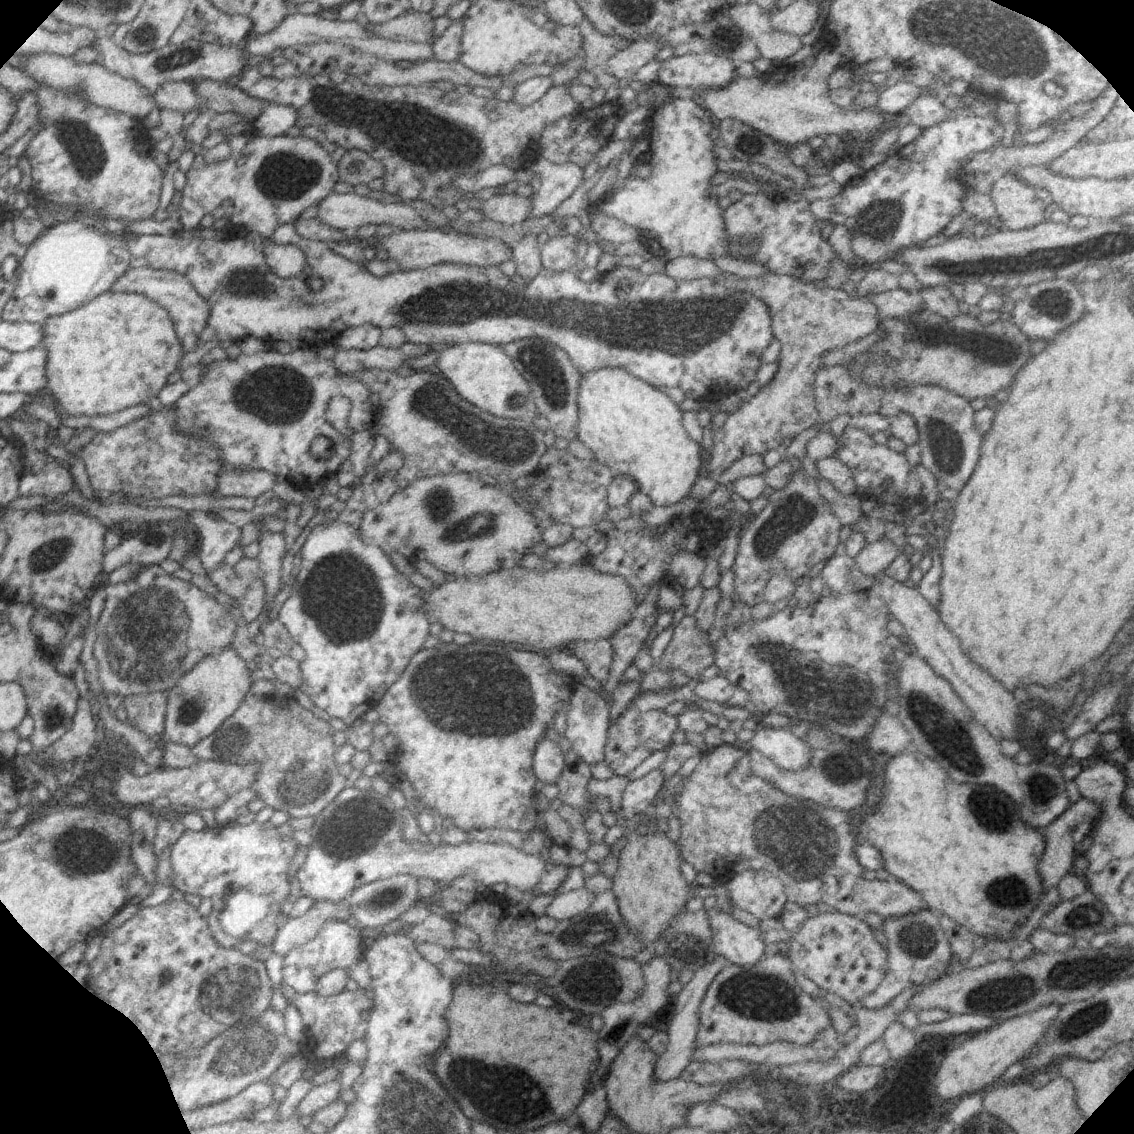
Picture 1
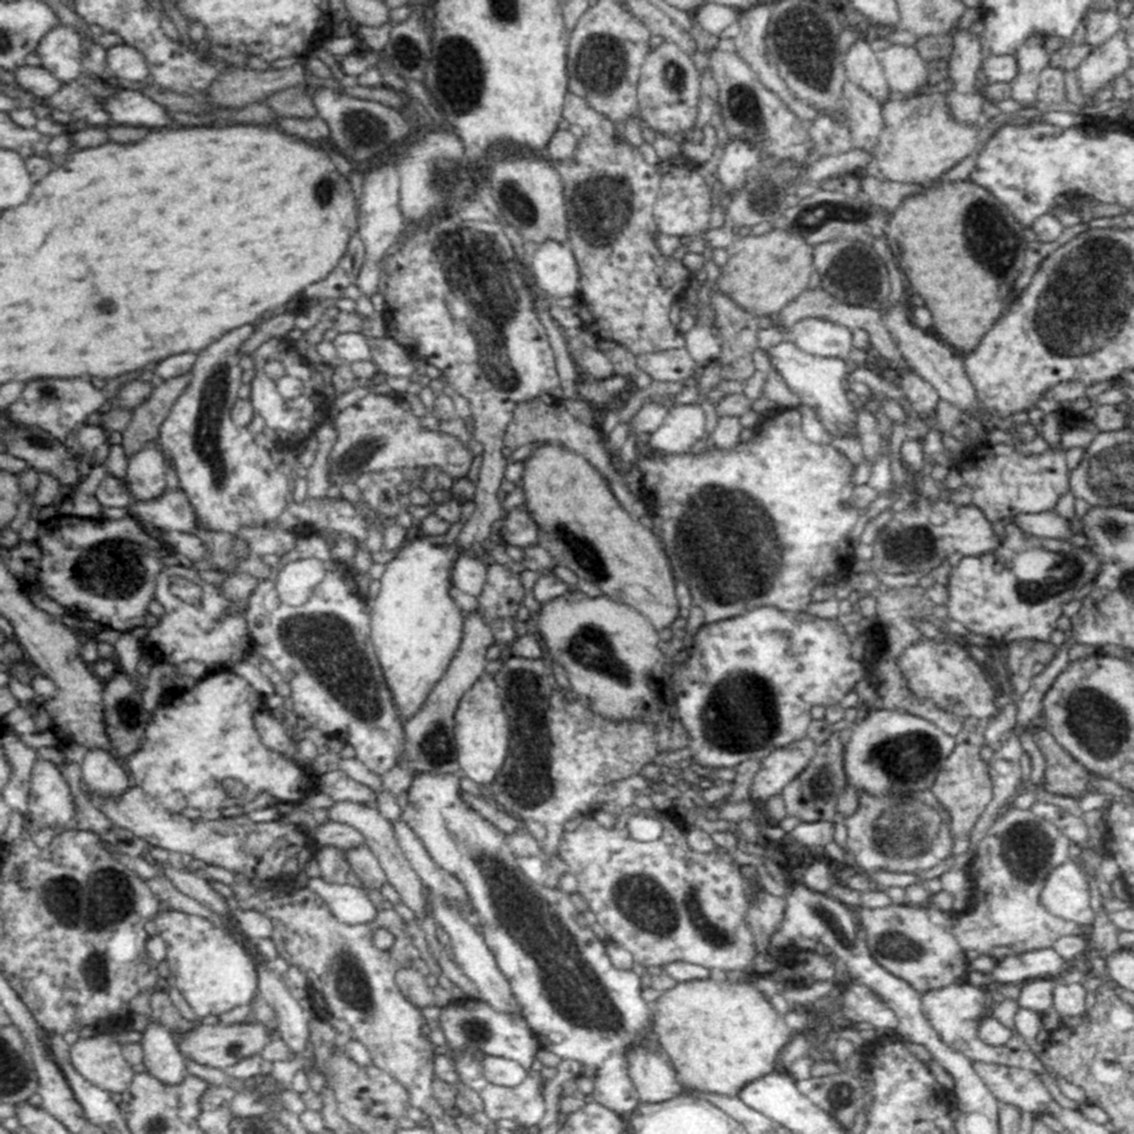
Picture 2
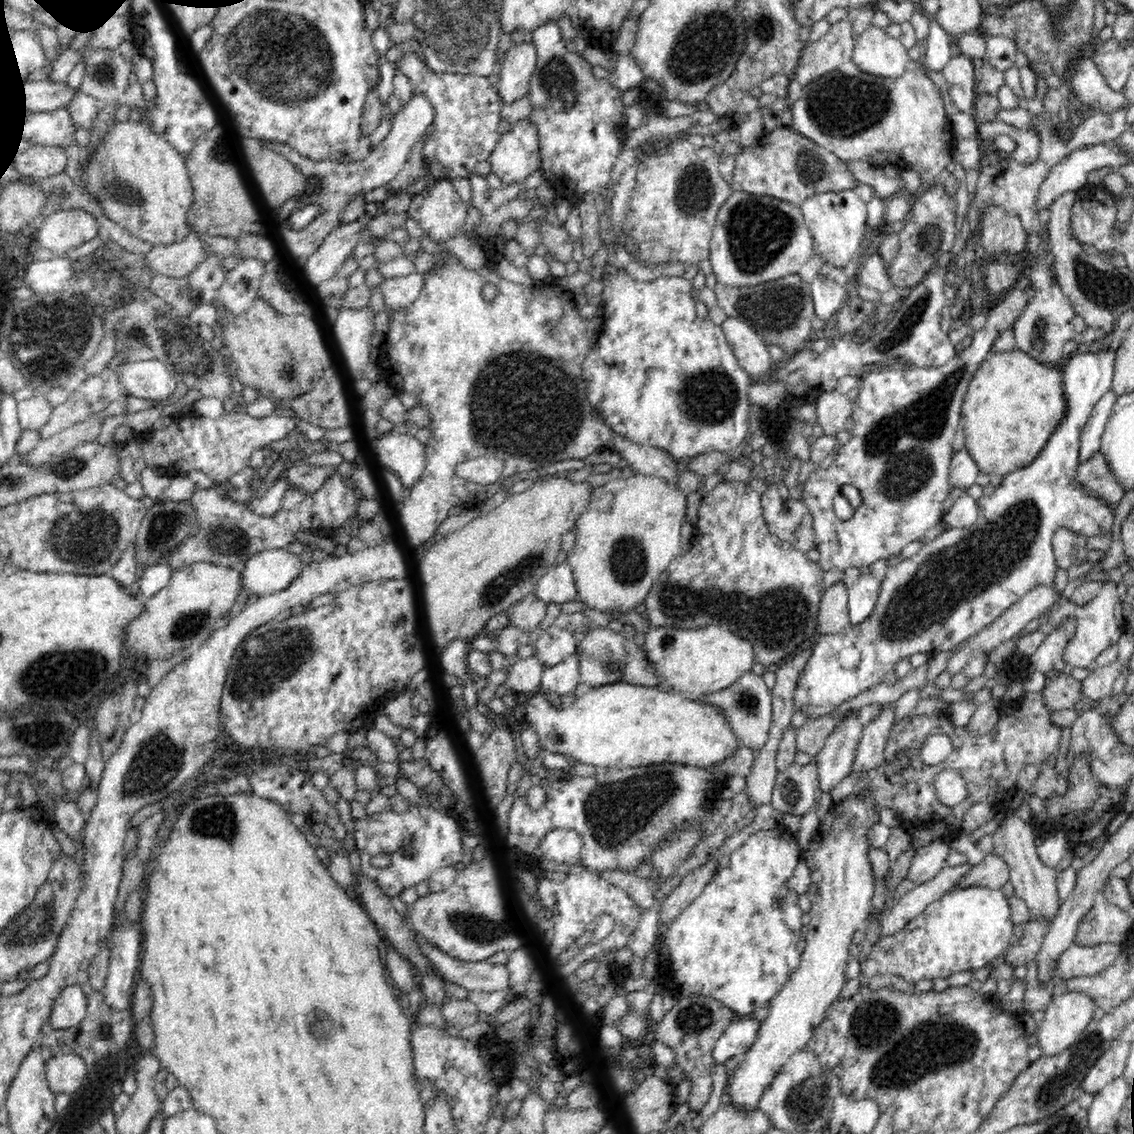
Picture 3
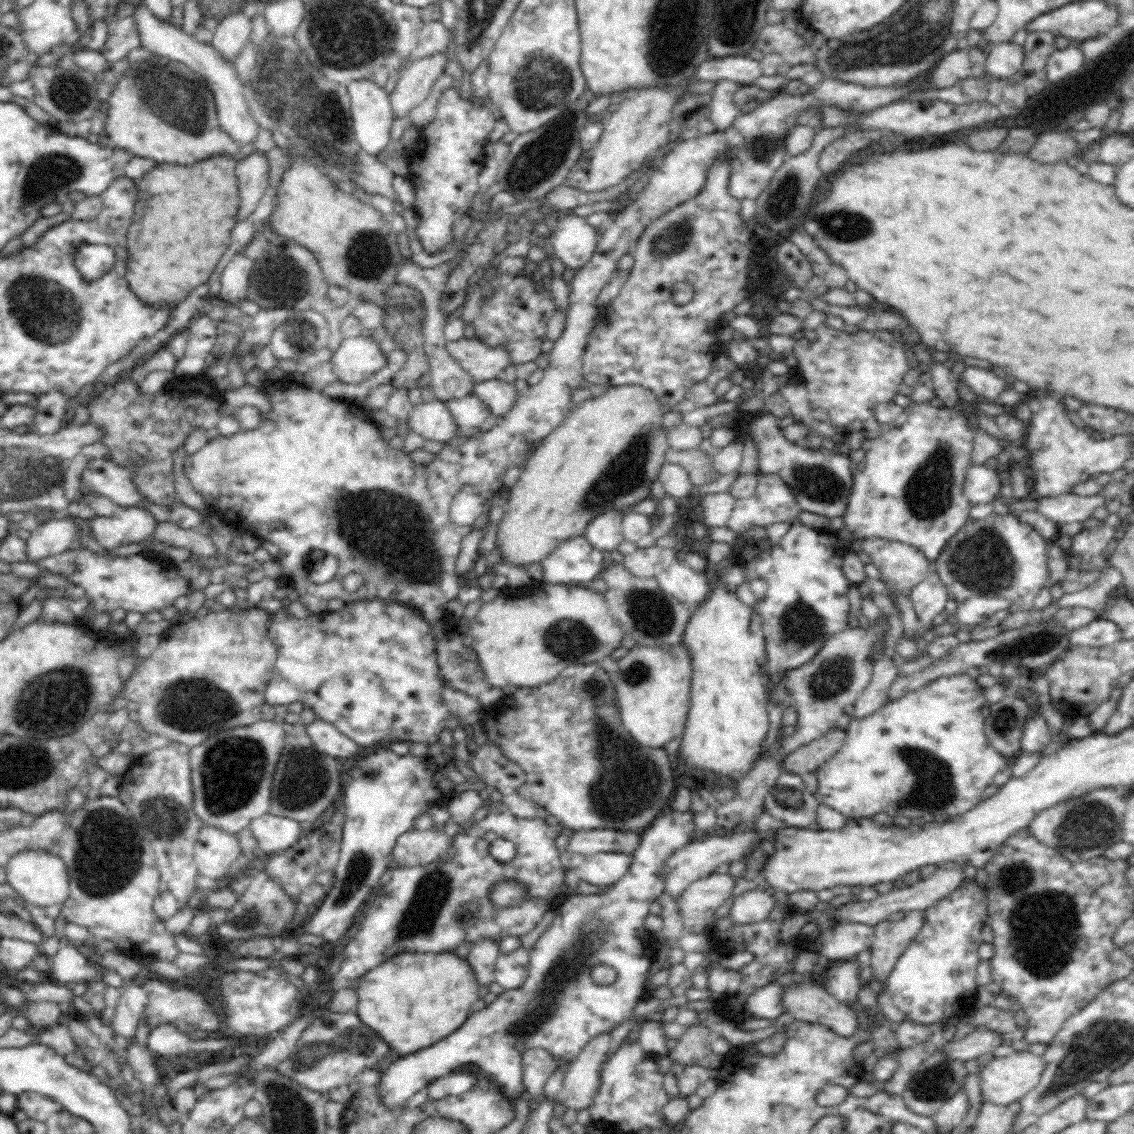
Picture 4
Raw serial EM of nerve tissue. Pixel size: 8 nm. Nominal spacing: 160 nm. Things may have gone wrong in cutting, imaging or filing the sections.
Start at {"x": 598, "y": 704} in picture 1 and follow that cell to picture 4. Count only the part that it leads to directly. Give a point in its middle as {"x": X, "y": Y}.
{"x": 431, "y": 420}

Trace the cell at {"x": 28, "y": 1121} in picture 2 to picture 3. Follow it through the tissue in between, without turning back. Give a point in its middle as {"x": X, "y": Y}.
{"x": 1105, "y": 1106}

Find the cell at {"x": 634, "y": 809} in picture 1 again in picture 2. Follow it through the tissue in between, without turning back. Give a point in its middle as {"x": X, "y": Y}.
{"x": 671, "y": 365}

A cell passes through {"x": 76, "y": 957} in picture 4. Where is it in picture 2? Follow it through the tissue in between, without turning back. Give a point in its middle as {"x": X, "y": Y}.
{"x": 1033, "y": 965}

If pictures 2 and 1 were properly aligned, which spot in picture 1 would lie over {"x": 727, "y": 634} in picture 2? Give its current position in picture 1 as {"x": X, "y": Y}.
{"x": 409, "y": 639}

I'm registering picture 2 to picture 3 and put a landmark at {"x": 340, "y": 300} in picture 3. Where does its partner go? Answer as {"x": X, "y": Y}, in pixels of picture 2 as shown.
{"x": 845, "y": 366}

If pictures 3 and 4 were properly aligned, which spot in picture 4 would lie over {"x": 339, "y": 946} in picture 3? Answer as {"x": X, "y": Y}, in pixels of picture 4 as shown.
{"x": 949, "y": 321}

